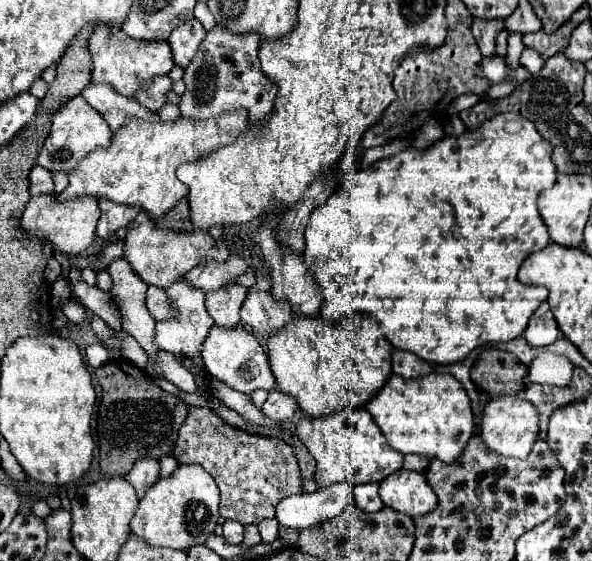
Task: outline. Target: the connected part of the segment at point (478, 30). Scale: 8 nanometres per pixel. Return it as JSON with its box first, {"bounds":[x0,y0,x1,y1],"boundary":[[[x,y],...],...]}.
{"bounds":[472,18,504,58],"boundary":[[[474,18],[472,34],[476,38],[476,44],[486,58],[488,54],[496,54],[496,36],[504,28],[504,20],[480,20]]]}

